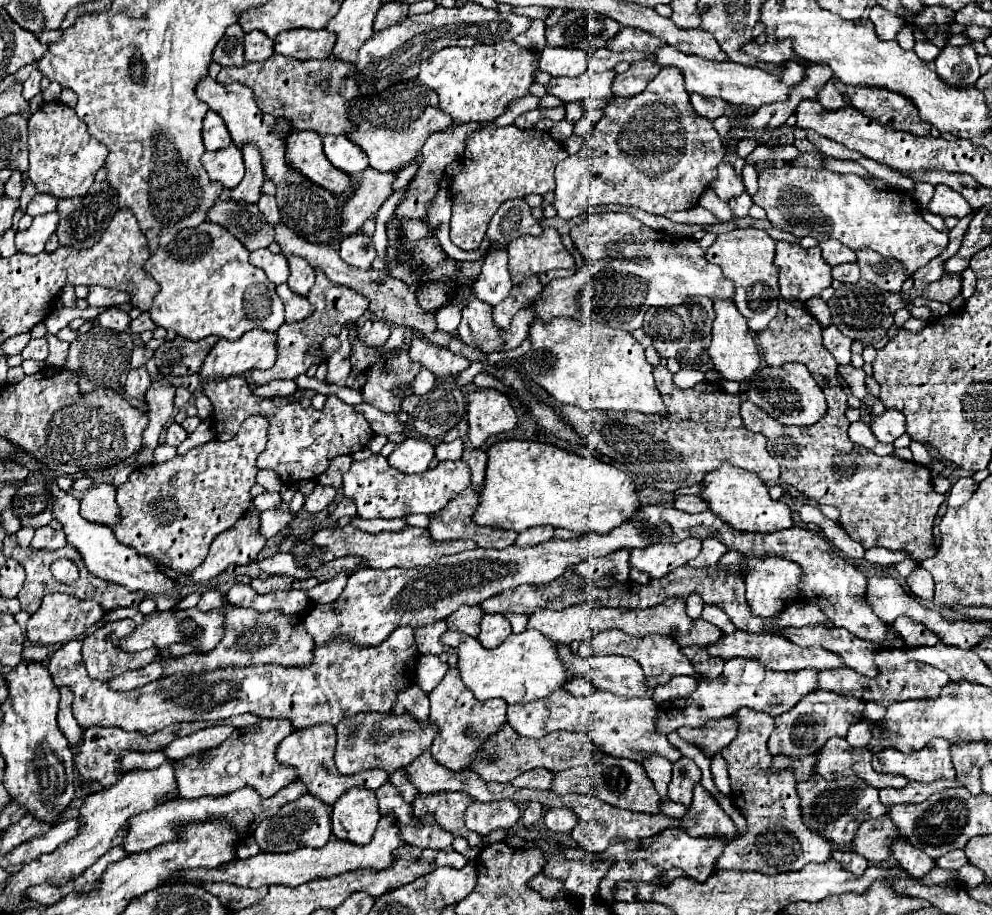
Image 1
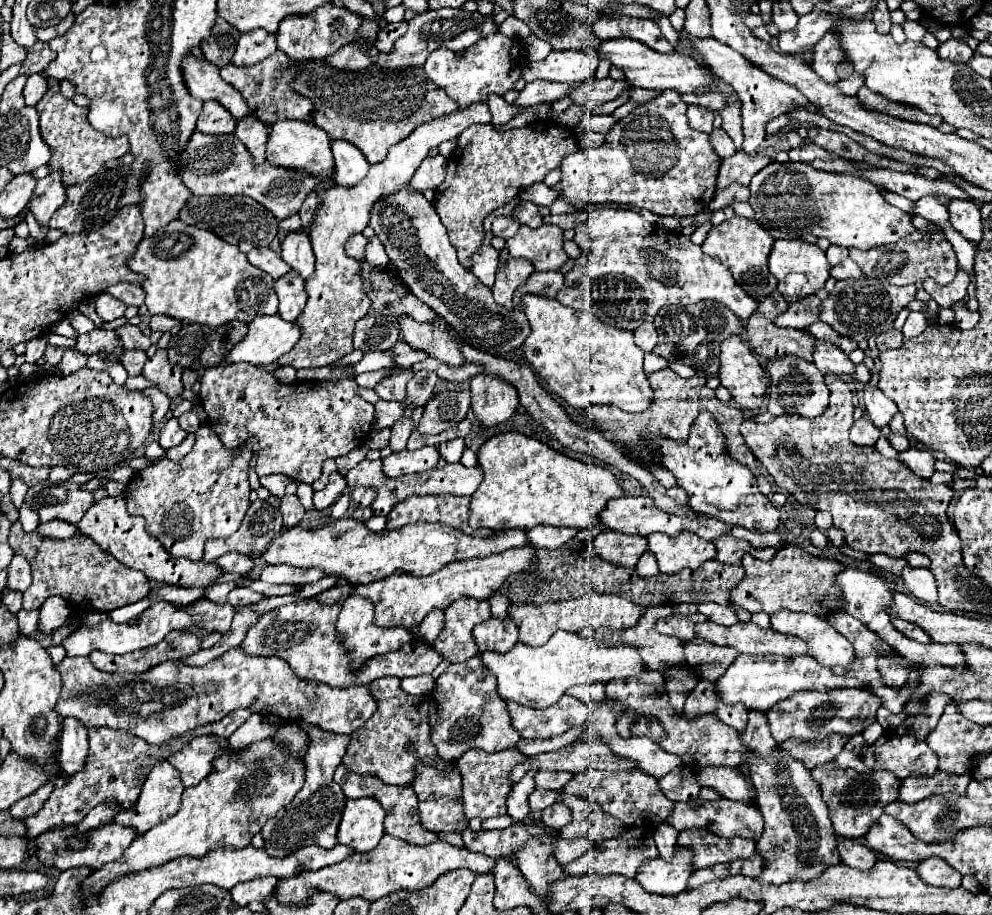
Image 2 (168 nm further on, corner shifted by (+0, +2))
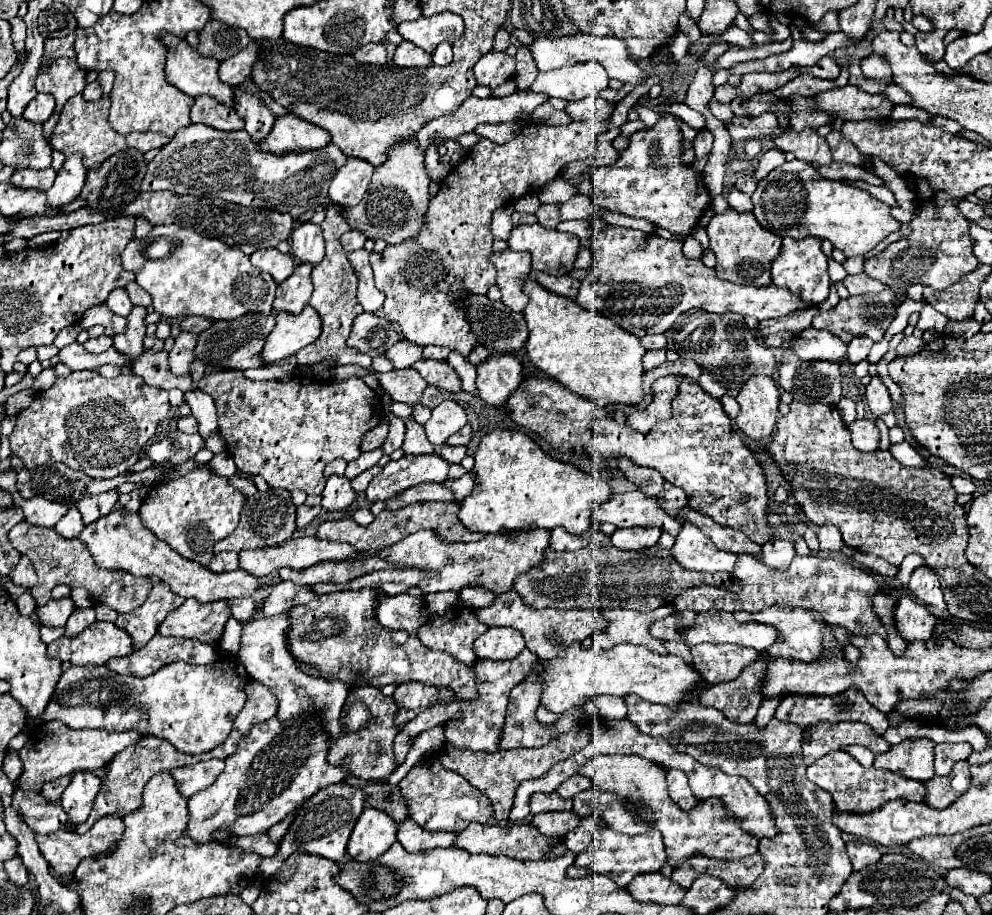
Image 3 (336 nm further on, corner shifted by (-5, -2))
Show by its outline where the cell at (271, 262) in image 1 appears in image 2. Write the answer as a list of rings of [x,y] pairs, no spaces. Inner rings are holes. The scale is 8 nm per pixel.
[[[270,247],[252,249],[252,251],[248,253],[248,261],[250,261],[254,267],[266,271],[274,281],[290,271],[290,265],[284,263],[284,261],[280,259],[280,255],[278,255],[276,251],[272,251]]]

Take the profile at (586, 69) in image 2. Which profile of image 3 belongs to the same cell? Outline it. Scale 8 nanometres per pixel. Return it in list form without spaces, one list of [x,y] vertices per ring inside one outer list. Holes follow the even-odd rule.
[[[575,63],[551,71],[537,73],[529,91],[547,93],[567,101],[579,101],[589,95],[599,95],[609,85],[609,77],[599,63]]]

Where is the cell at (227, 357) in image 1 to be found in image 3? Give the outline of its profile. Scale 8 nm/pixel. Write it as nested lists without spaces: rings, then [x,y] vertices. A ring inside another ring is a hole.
[[[309,305],[303,309],[301,315],[277,313],[275,327],[267,335],[267,341],[265,341],[259,357],[267,365],[281,363],[287,357],[295,355],[305,345],[313,343],[319,337],[319,331],[321,331],[319,315],[315,311],[311,311]]]

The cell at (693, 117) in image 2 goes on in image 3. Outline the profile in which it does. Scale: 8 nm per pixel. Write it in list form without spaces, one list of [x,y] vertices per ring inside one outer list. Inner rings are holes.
[[[701,129],[693,141],[693,147],[695,147],[695,153],[697,153],[697,159],[701,159],[703,155],[707,155],[711,151],[711,145],[713,145],[713,135],[711,131],[707,129]]]

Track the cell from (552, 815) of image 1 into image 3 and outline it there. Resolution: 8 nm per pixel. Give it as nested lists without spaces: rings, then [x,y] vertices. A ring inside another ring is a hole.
[[[559,811],[559,813],[539,813],[533,817],[531,825],[535,825],[547,837],[565,837],[571,829],[579,825],[579,815],[575,811]]]

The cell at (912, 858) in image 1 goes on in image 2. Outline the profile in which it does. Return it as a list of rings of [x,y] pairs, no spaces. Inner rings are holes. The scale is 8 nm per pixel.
[[[930,857],[918,863],[918,875],[936,887],[960,887],[962,883],[962,875],[958,871],[954,871],[954,867],[950,867],[944,859],[938,857]]]

